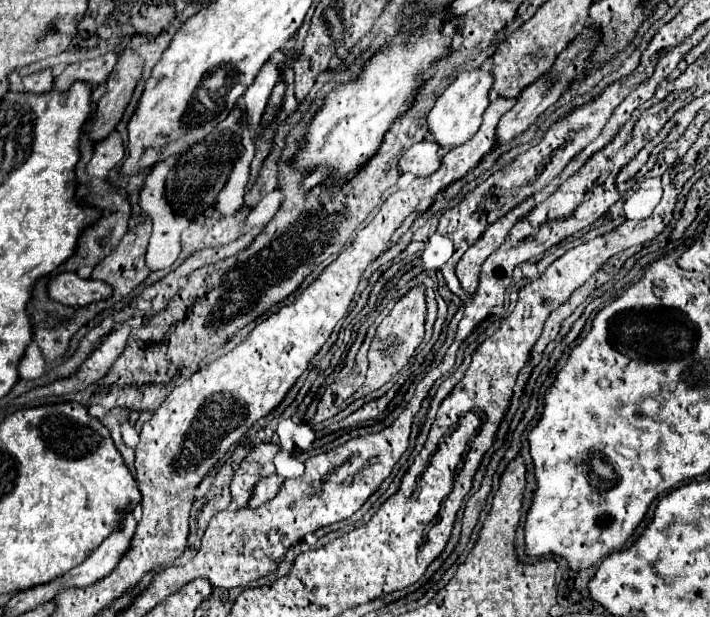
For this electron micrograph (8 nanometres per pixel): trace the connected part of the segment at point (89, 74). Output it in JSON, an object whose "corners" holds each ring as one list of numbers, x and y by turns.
{"corners":[[110,52,106,56,94,58,94,60,84,60,78,64,70,64,60,76,56,76,56,88,58,90,68,90,72,86,72,82,76,80,84,80,90,82,92,86,98,86,106,80,106,76,110,74,110,70,116,66,118,62,116,52]]}

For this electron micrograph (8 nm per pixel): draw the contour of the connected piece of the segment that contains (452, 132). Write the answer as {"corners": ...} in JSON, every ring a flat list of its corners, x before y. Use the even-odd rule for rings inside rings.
{"corners":[[476,68,476,70,460,72,458,78,446,88,446,92,438,96,434,108,428,114,428,126,430,126,430,132,434,134,434,140,442,148,448,150,448,148,460,146,476,134,476,130,482,126,482,114,490,104,488,94,492,86,494,86,494,74,490,70]]}

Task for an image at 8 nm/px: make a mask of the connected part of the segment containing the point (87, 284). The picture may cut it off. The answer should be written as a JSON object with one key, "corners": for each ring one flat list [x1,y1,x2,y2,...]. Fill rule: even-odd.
{"corners":[[74,272,58,274,48,286,50,298,66,306,82,308,92,302,100,302,112,296,112,286,100,280,82,280]]}

